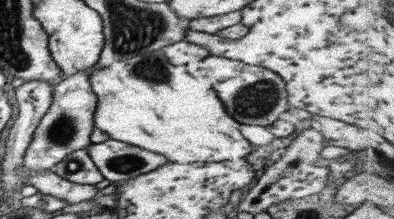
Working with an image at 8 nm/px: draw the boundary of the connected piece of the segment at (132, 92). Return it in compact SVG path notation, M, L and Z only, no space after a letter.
M162 50L113 63L111 67L89 68L92 91L98 102L93 116L94 128L105 132L111 139L161 153L173 163L241 162L255 148L241 135L239 124L225 111L224 103L211 89L203 91L199 83L185 71L185 67L172 65Z

